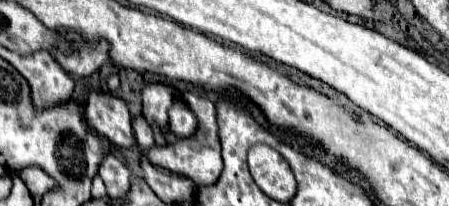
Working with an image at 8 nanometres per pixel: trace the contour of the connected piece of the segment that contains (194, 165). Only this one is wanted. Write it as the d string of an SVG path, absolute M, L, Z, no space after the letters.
M184 92L182 98L186 100L186 104L190 106L190 110L194 112L196 120L198 120L198 130L188 136L188 138L182 138L174 144L168 144L164 148L158 148L154 146L150 152L148 152L148 158L152 160L152 164L158 164L158 166L164 166L172 172L178 172L178 174L184 174L188 178L192 178L196 182L196 186L202 186L202 184L214 184L222 172L222 156L220 156L220 136L218 136L218 122L216 122L216 106L214 102L206 100L206 98L200 98L200 96L194 96L190 92Z

